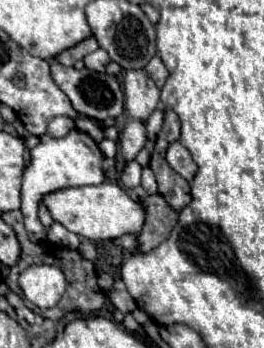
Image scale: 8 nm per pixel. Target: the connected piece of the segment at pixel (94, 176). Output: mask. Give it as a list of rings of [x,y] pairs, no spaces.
[[[73,129],[61,139],[51,139],[47,135],[41,137],[41,143],[31,149],[31,165],[23,173],[23,195],[21,195],[21,213],[25,219],[25,229],[29,233],[29,239],[37,243],[35,239],[35,207],[39,201],[43,201],[45,195],[67,189],[67,187],[83,187],[83,185],[101,185],[105,181],[103,171],[103,153],[99,151],[97,143],[83,131]]]

